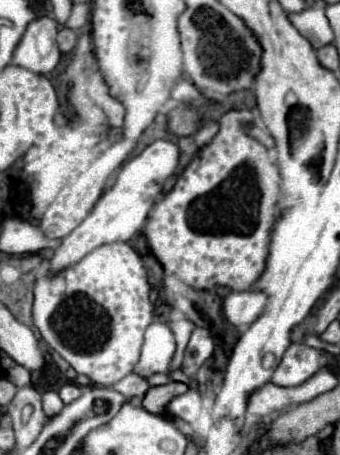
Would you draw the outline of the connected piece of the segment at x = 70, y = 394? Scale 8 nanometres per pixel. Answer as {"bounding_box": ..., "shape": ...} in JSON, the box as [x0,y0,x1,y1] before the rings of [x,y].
{"bounding_box":[58,384,82,404],"shape":[[[64,384],[64,386],[58,390],[58,394],[60,394],[60,398],[62,398],[64,404],[70,404],[70,402],[74,402],[74,400],[82,394],[82,390],[80,390],[80,386],[76,386],[76,384]]]}

